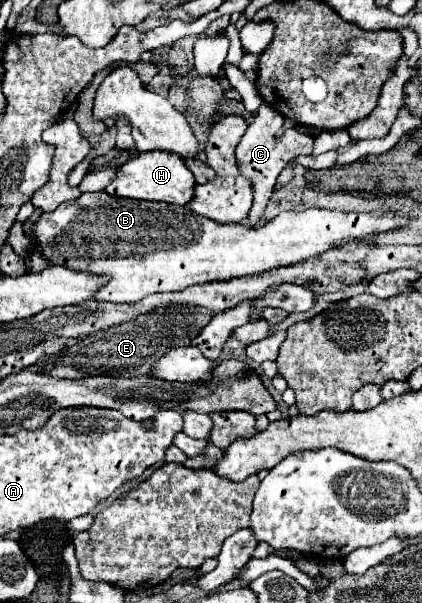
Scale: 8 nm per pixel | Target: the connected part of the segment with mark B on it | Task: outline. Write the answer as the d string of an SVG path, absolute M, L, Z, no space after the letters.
M106 191L98 193L82 193L78 199L62 203L52 213L42 213L34 223L34 245L42 251L42 257L52 265L62 265L74 271L88 271L92 275L110 277L104 287L94 293L96 301L116 301L116 303L136 303L154 293L170 293L182 291L190 285L210 283L210 281L228 281L234 277L264 273L276 267L292 265L298 261L306 261L316 257L334 245L360 241L362 235L388 231L404 225L406 219L398 215L368 215L368 213L336 213L326 209L308 209L302 213L284 211L262 227L248 225L220 225L204 219L188 207L154 203L154 201L138 201L126 197L114 197Z

